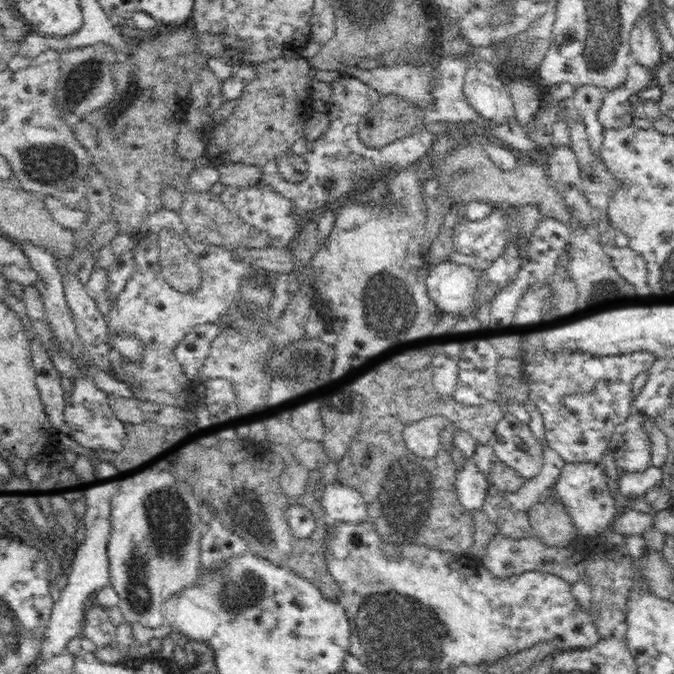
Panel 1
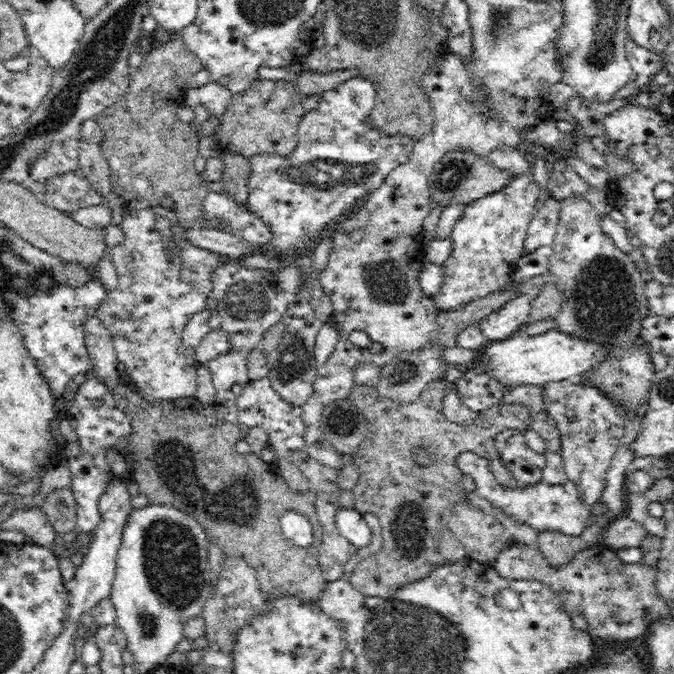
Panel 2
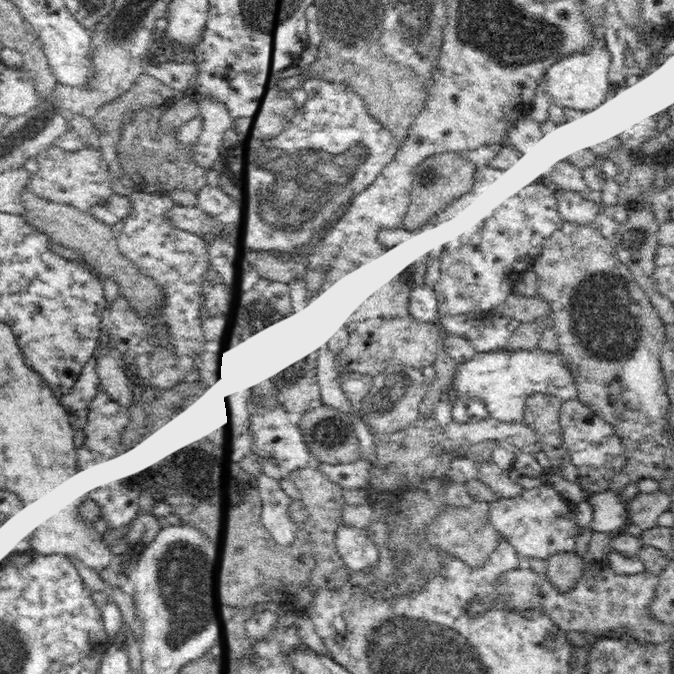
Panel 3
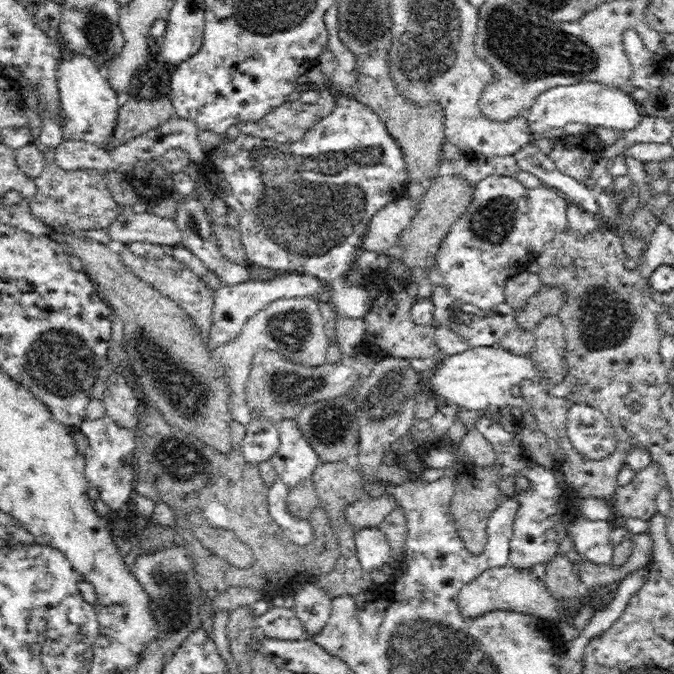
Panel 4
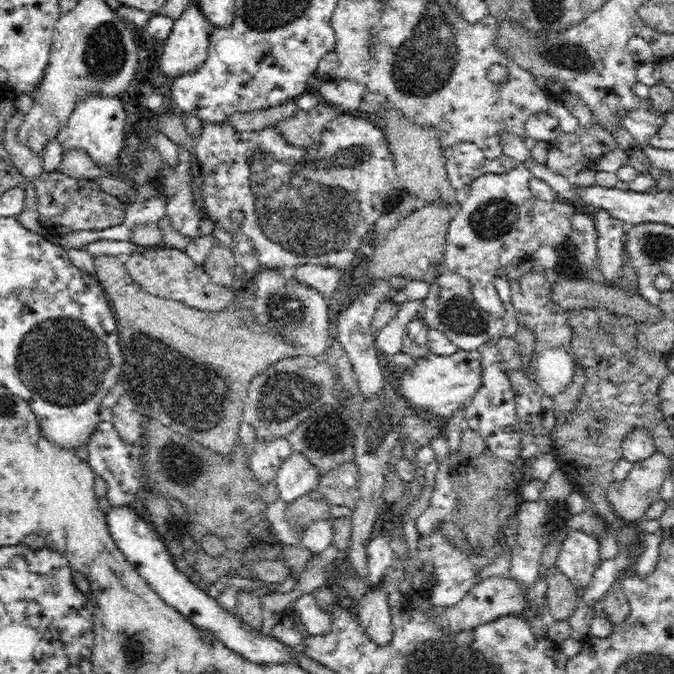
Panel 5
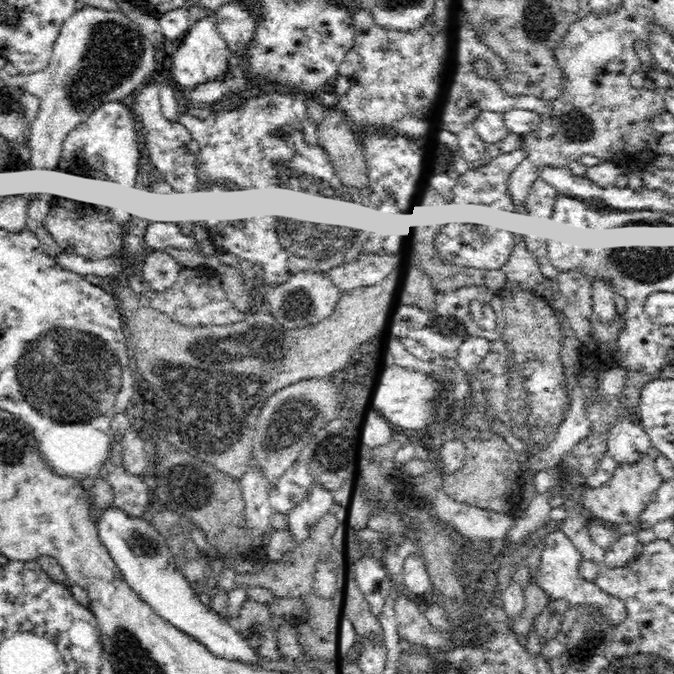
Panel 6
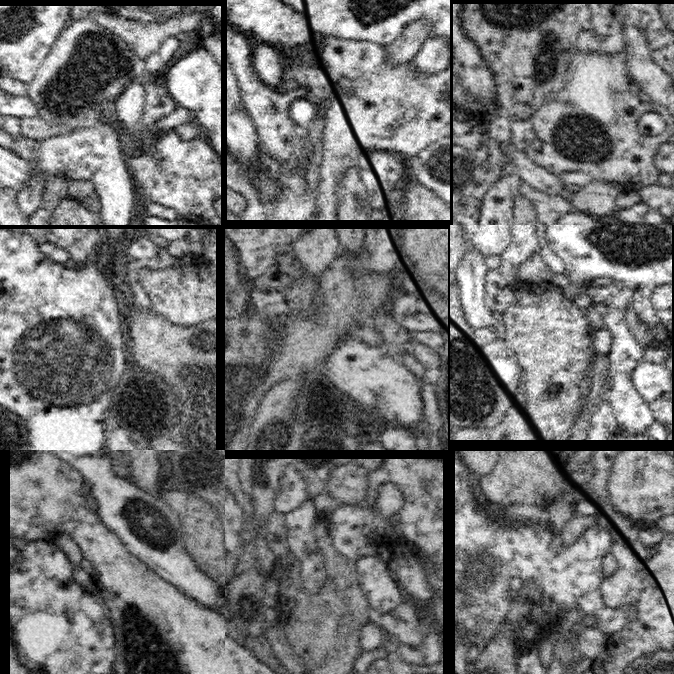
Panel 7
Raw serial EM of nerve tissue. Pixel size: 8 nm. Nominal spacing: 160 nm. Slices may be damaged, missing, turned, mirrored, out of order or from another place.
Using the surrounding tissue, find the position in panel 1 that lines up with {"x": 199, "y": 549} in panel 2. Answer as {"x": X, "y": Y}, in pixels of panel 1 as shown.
{"x": 196, "y": 539}

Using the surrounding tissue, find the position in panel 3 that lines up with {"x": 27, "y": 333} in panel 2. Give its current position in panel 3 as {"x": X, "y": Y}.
{"x": 26, "y": 321}

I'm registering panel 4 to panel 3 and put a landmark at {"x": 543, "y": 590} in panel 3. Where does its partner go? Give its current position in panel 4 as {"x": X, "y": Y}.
{"x": 540, "y": 580}

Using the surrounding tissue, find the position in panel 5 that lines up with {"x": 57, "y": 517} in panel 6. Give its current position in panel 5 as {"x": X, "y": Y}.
{"x": 54, "y": 500}

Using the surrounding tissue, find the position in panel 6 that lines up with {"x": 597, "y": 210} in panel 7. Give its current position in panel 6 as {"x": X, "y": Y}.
{"x": 592, "y": 196}

